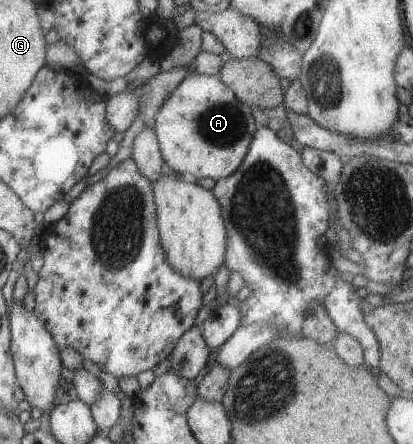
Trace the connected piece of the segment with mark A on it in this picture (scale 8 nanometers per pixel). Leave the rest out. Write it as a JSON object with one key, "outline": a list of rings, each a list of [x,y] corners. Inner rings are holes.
{"outline":[[[195,73],[167,98],[157,113],[154,130],[165,166],[188,178],[209,177],[217,181],[239,169],[258,126],[252,107],[241,103],[219,75]]]}

